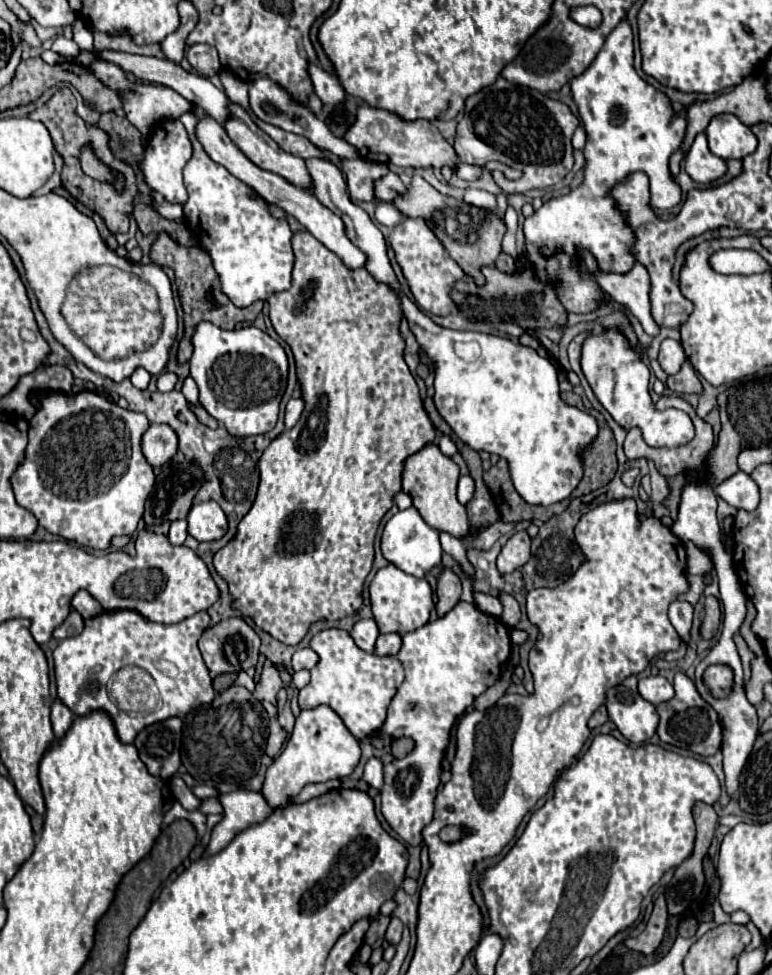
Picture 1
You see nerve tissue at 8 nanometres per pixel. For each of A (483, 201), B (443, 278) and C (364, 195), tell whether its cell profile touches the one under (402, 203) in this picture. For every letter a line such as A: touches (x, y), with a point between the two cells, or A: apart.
A: touches (475, 205)
B: touches (439, 240)
C: apart

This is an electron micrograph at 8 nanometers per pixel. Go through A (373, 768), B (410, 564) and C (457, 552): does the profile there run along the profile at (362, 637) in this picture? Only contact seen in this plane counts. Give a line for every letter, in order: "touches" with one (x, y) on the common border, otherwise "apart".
A: apart
B: apart
C: apart

